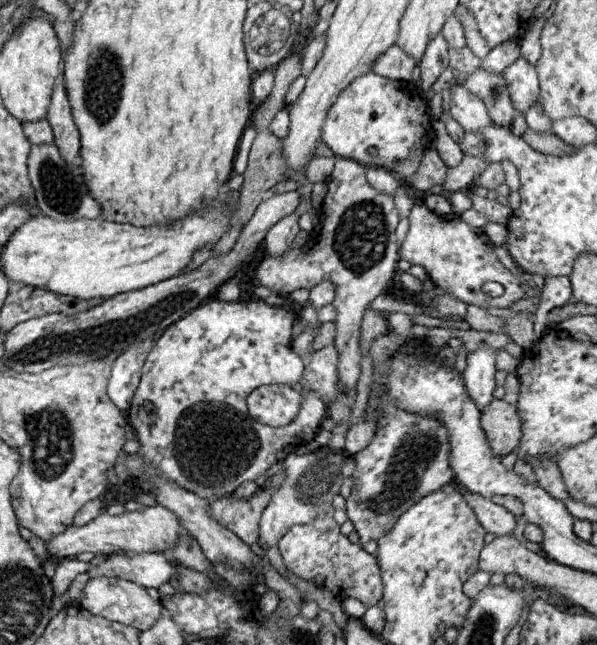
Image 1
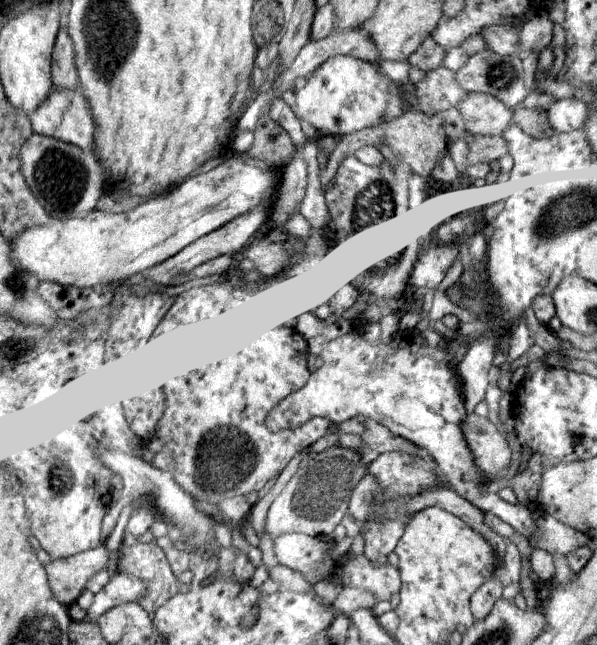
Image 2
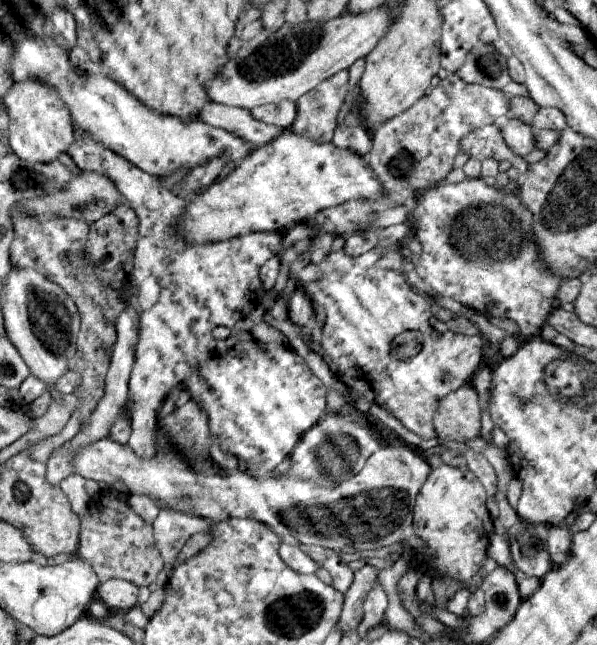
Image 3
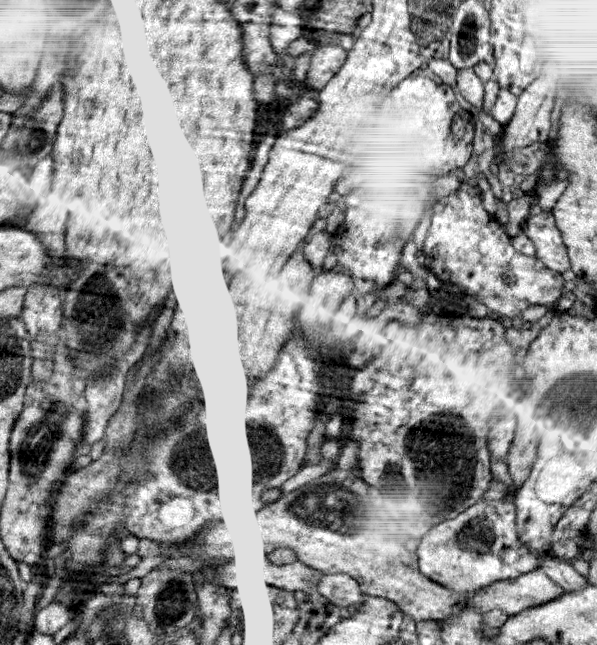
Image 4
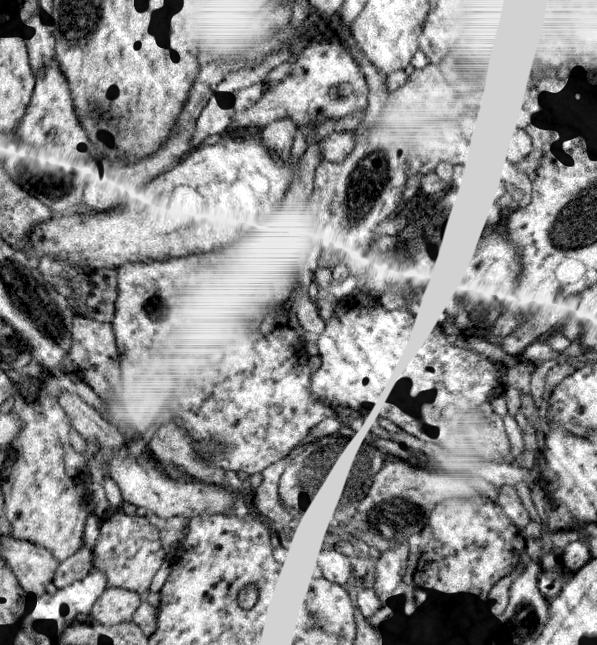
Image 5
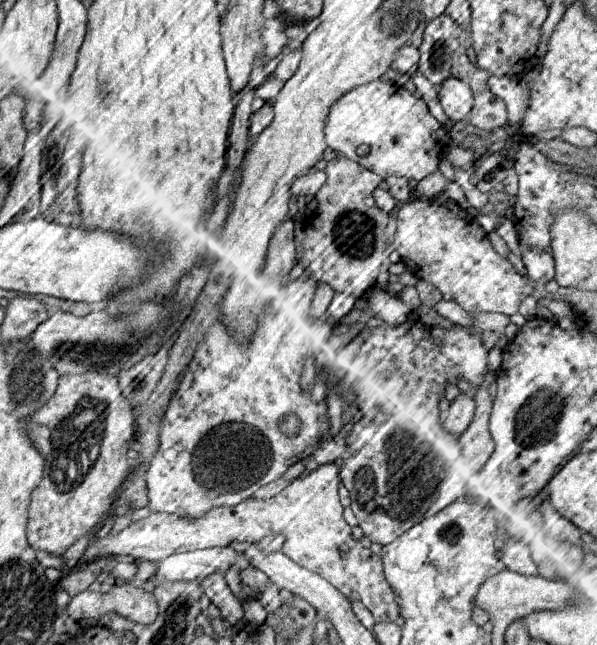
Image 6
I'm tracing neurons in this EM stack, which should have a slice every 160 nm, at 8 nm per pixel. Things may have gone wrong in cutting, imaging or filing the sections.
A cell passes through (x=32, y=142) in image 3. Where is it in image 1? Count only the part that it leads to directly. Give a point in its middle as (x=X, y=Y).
(x=26, y=69)

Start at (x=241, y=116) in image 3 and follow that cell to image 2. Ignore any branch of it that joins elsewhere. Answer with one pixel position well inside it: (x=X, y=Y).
(x=341, y=95)

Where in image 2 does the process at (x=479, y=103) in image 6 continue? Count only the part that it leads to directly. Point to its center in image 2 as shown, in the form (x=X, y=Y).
(x=502, y=76)

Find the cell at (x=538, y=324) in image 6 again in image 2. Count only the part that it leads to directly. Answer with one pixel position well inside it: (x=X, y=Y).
(x=565, y=416)

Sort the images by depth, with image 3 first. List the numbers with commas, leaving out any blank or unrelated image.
3, 5, 2, 1, 6, 4

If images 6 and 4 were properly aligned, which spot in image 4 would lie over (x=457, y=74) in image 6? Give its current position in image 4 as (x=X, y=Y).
(x=478, y=64)

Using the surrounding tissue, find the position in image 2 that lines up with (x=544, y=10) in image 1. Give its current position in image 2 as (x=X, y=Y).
(x=563, y=5)

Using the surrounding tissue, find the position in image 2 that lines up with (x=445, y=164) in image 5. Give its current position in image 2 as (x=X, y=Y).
(x=461, y=157)

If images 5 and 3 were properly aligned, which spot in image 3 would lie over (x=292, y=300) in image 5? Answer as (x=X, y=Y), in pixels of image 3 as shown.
(x=289, y=292)

